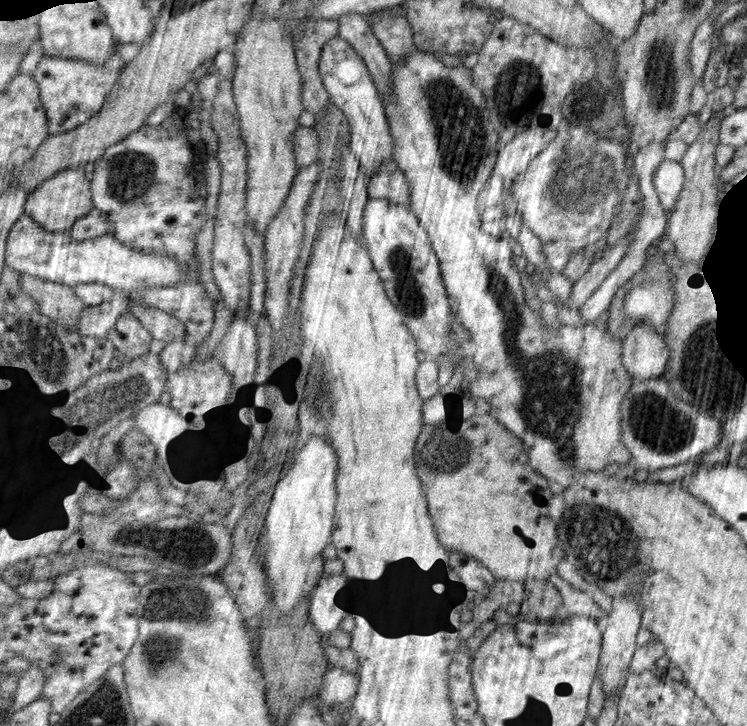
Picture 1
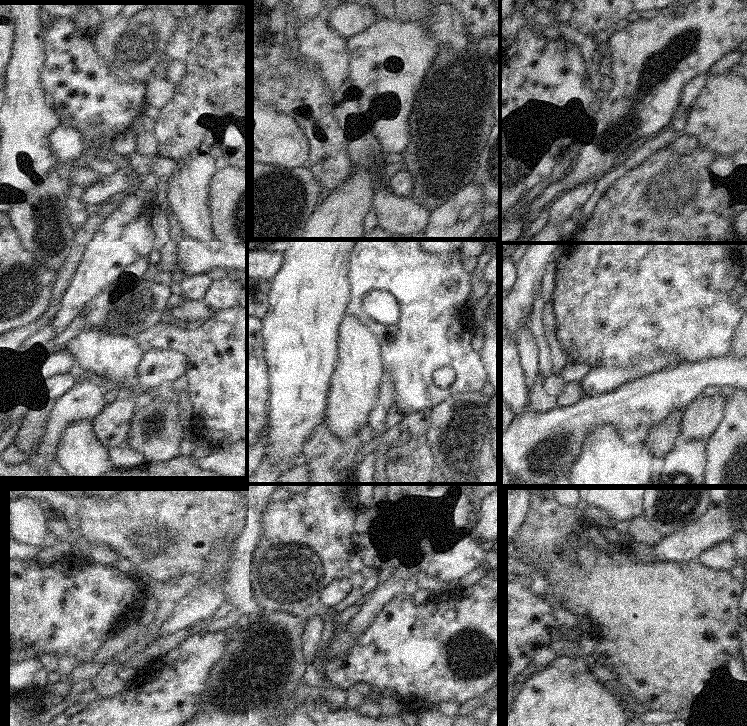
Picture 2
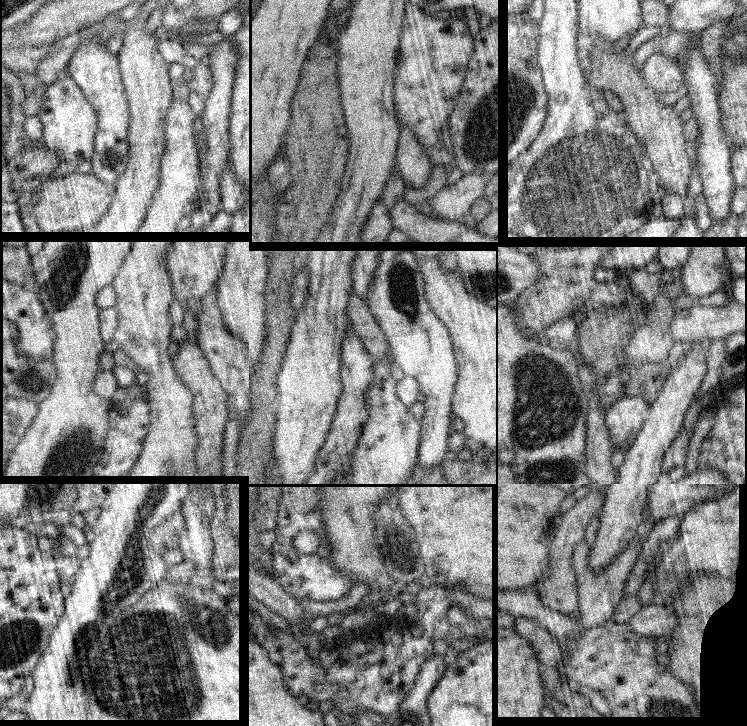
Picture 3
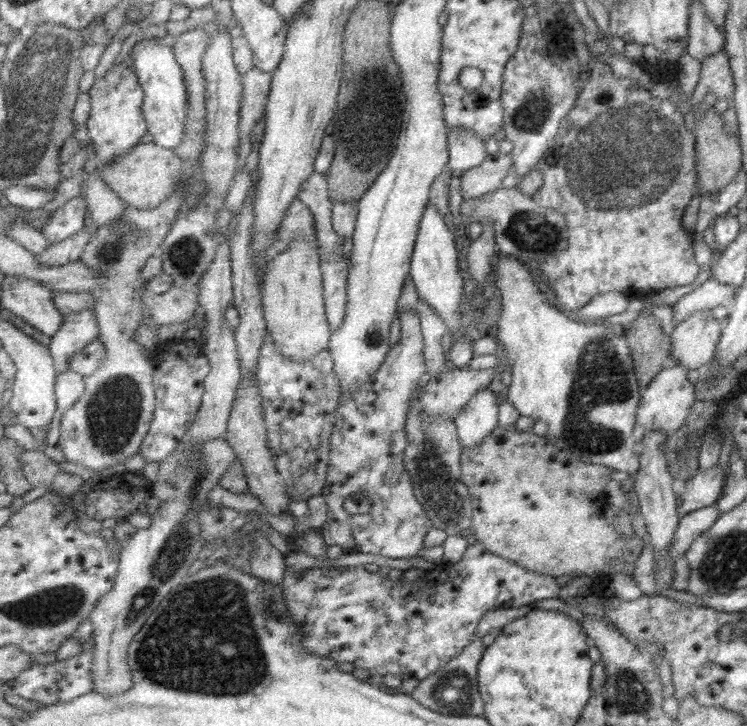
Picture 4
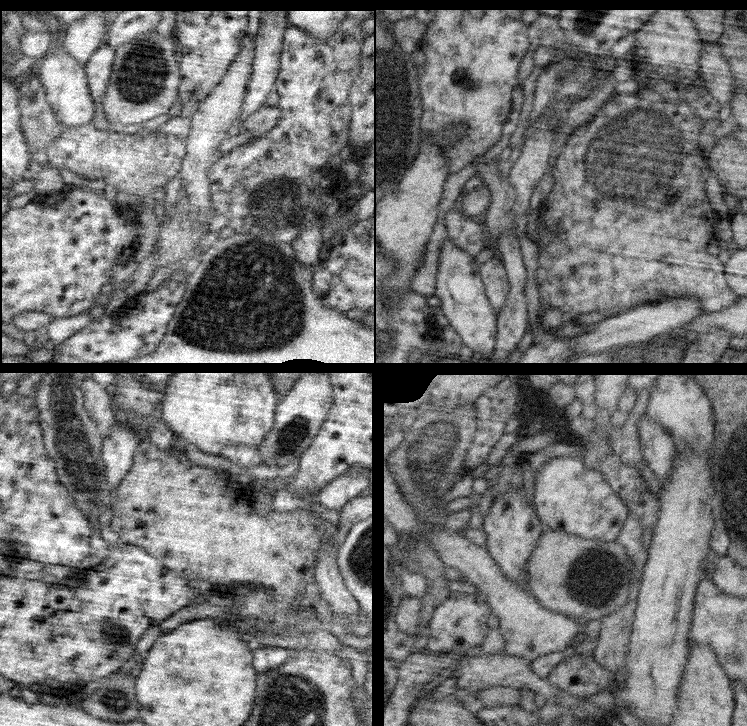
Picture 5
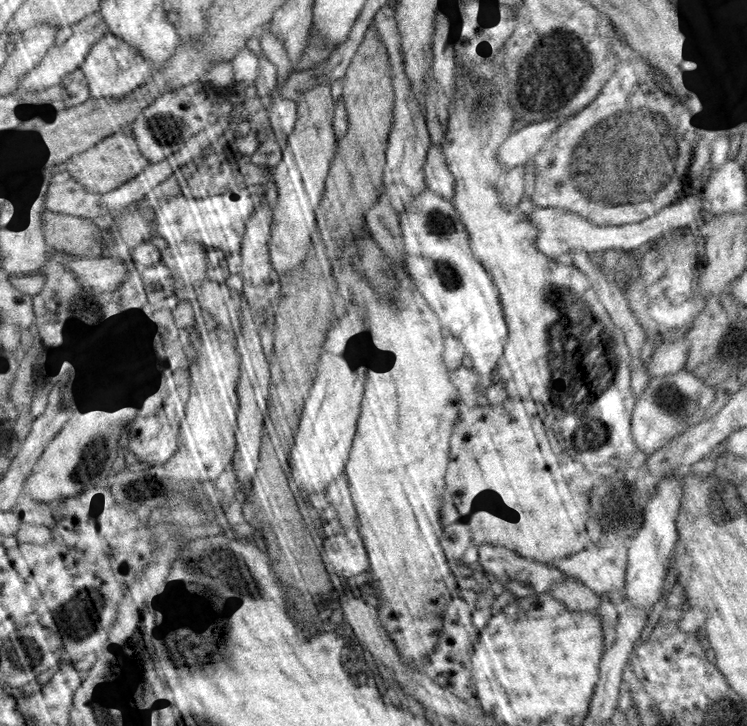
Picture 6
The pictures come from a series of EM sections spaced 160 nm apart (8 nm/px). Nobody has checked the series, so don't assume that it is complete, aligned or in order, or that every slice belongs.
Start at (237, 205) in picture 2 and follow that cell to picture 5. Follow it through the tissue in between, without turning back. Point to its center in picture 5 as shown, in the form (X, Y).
(570, 575)

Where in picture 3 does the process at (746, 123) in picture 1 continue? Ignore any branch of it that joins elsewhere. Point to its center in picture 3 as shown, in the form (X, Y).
(746, 162)

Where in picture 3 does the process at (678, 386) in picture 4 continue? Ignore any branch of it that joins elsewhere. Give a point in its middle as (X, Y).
(624, 419)

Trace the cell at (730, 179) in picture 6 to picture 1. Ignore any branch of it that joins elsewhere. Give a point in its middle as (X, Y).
(669, 179)

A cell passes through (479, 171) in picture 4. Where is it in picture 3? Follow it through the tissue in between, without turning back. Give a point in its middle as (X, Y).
(452, 203)

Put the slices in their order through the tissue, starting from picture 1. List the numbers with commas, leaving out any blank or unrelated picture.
1, 6, 3, 4, 5, 2

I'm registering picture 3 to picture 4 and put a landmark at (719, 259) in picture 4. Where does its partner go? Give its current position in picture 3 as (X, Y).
(667, 294)

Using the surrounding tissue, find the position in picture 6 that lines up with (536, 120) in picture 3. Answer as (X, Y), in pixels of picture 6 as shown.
(581, 89)

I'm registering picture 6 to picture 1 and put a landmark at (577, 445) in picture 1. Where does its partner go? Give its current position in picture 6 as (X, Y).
(592, 417)

